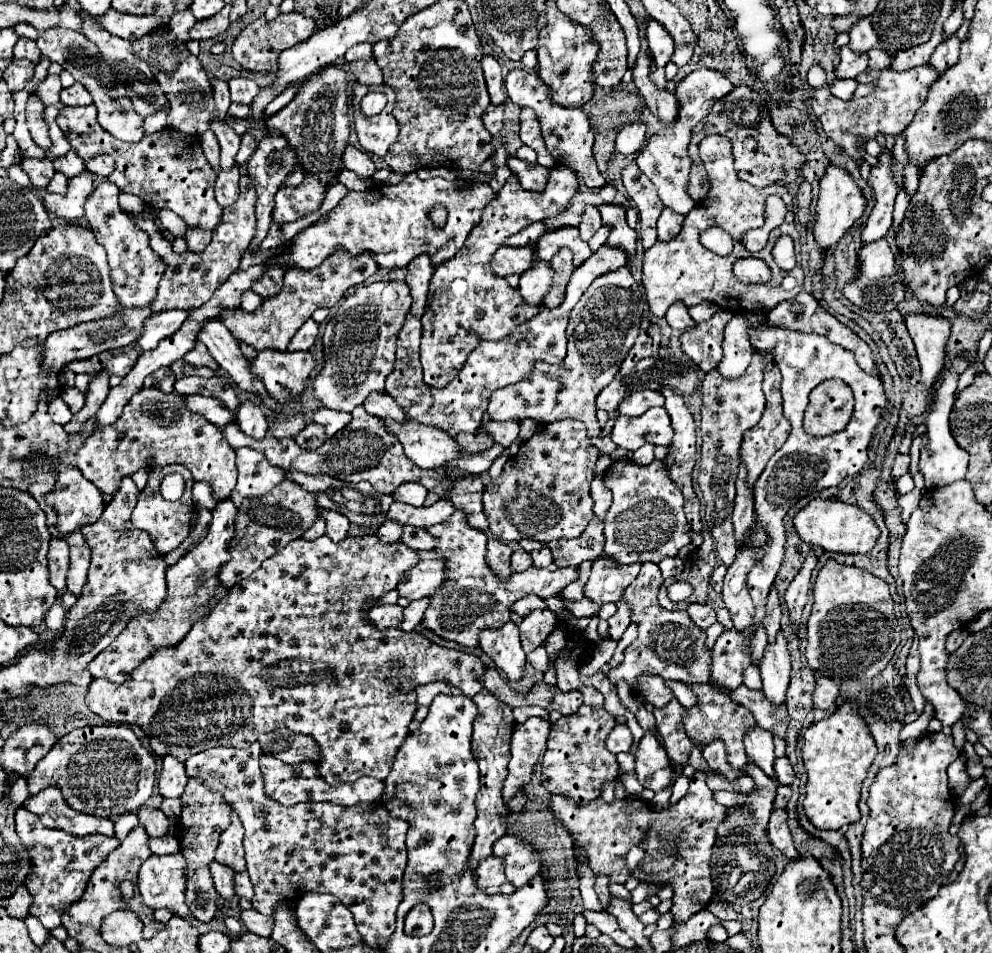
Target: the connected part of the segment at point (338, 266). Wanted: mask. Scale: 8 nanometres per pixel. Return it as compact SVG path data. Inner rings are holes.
M340 251L338 255L330 255L330 259L326 259L326 263L322 263L322 267L316 267L314 271L298 271L294 267L286 269L284 289L278 295L264 299L262 307L254 313L246 313L242 309L226 311L226 315L222 315L222 323L232 331L236 339L252 345L256 351L286 351L294 333L304 325L306 319L312 317L316 309L334 307L350 287L364 283L376 269L378 267L374 259L370 259L368 255L350 257L344 251Z

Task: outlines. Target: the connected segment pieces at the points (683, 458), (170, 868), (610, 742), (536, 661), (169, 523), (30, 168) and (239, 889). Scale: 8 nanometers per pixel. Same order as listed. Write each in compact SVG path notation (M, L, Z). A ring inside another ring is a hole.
M662 387L660 393L664 395L666 403L664 403L664 409L668 411L670 415L670 421L672 421L672 429L674 429L674 437L672 437L672 443L668 447L668 455L664 457L666 461L666 467L668 467L668 473L670 473L670 479L680 487L684 499L686 499L686 505L684 505L684 511L686 511L686 517L688 517L688 523L692 527L692 531L700 533L702 531L702 523L700 523L700 503L698 503L698 497L692 489L692 469L694 469L694 461L696 461L696 425L694 425L694 419L688 411L688 407L684 405L684 399L674 393L670 387Z
M174 853L174 855L152 855L150 859L144 861L144 865L140 867L140 875L138 875L138 889L142 893L144 903L150 909L172 909L174 915L178 917L188 917L190 911L184 903L184 891L186 891L186 859L182 857L182 853Z
M616 725L612 729L612 733L608 735L608 739L606 739L606 747L614 755L630 751L630 745L632 745L632 733L630 733L630 729L626 725Z
M536 647L532 653L528 653L528 663L536 671L540 671L540 673L548 671L548 655L546 655L546 649L544 647Z
M174 465L174 467L158 467L154 471L150 471L150 479L148 479L148 485L144 489L144 493L140 493L138 497L138 505L134 507L132 511L132 525L146 531L152 541L154 541L154 547L160 555L164 553L170 553L172 549L176 549L190 533L190 525L192 525L192 513L194 513L194 503L192 503L192 485L194 485L194 479L190 475L190 471L182 465ZM170 473L182 473L182 477L186 479L186 489L184 489L184 495L178 499L178 501L166 501L162 495L160 495L160 483L166 475Z
M24 159L22 169L30 175L34 187L48 187L56 173L50 159Z
M246 871L236 873L236 887L234 887L234 889L236 889L236 895L238 895L238 897L252 899L252 883L250 883Z

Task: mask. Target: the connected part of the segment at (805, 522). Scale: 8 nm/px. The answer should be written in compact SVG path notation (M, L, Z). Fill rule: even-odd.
M812 499L804 509L800 509L794 517L794 529L810 547L822 547L830 553L868 553L876 539L880 537L880 529L872 521L870 515L860 511L854 505L846 505L838 499Z

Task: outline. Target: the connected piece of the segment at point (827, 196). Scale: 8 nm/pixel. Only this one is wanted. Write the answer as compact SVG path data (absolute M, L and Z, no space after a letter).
M830 165L826 169L824 177L820 179L820 197L818 197L818 205L816 205L814 237L816 237L818 247L822 247L824 251L832 249L844 237L844 233L862 217L864 207L866 207L866 199L862 197L862 191L854 183L854 179L850 179L850 175L846 171L842 171L840 167Z

